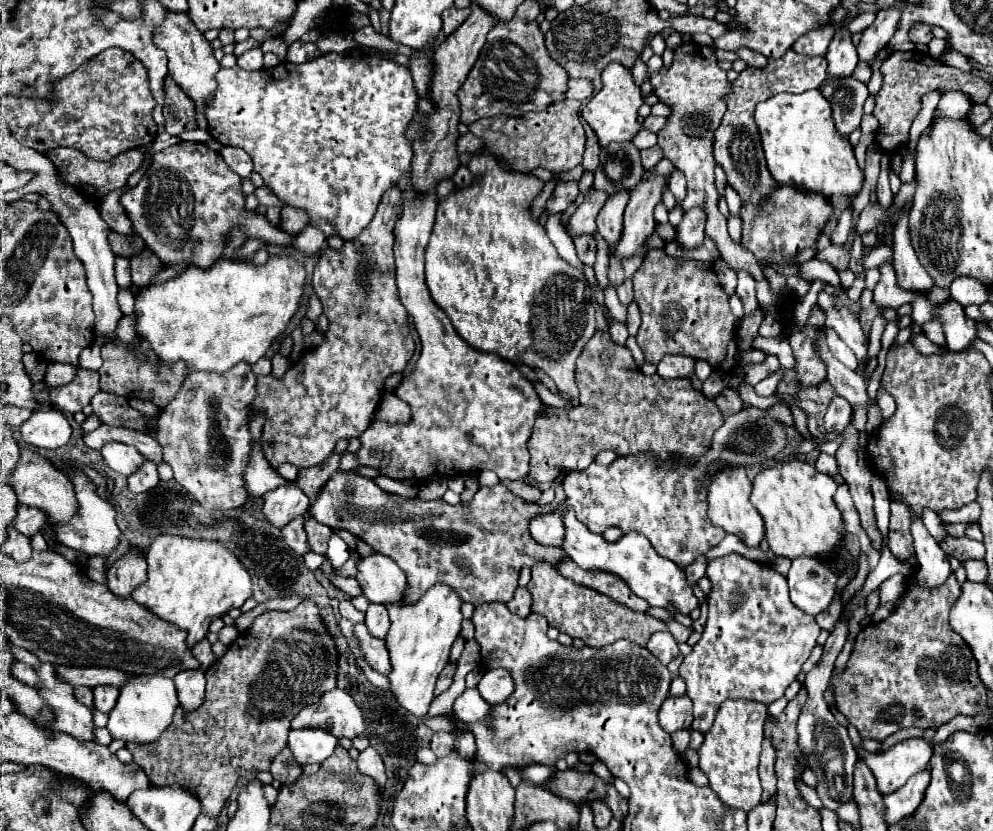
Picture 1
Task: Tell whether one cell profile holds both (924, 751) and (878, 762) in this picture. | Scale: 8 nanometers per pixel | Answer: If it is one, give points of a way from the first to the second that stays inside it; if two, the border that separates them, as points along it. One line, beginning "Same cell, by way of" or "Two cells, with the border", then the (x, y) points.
Same cell, by way of (901, 753)

